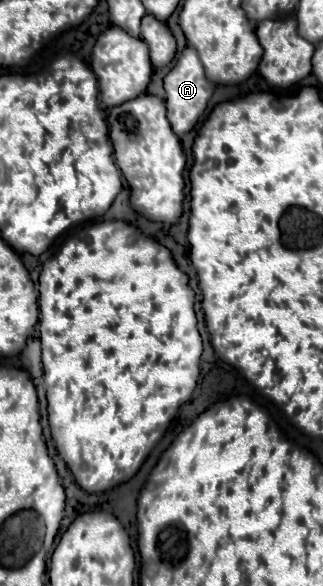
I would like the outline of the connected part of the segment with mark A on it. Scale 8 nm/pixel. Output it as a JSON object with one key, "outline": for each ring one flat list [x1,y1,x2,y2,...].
{"outline":[[186,46,182,52,176,54,172,70,164,76,164,90,166,90,168,122,172,124,172,130,182,138,200,120,200,116,204,114,204,110,208,106,212,90,214,90,214,84,208,82,208,78,204,74,204,68,200,64,198,52,192,46]]}

